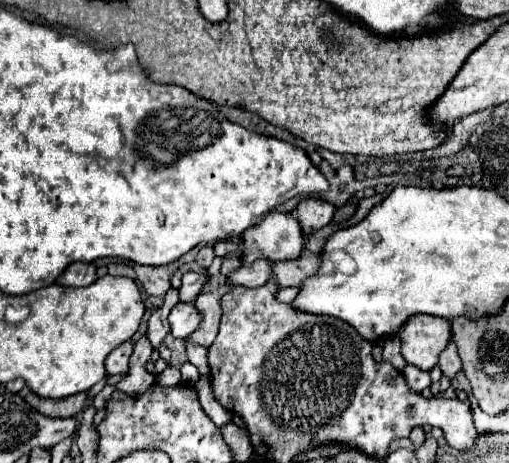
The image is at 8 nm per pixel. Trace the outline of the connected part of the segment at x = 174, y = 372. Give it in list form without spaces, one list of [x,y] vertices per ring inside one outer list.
[[[167,367],[155,379],[155,383],[159,383],[159,385],[179,385],[179,381],[181,381],[181,373],[179,373],[179,369],[173,369],[173,367]]]

